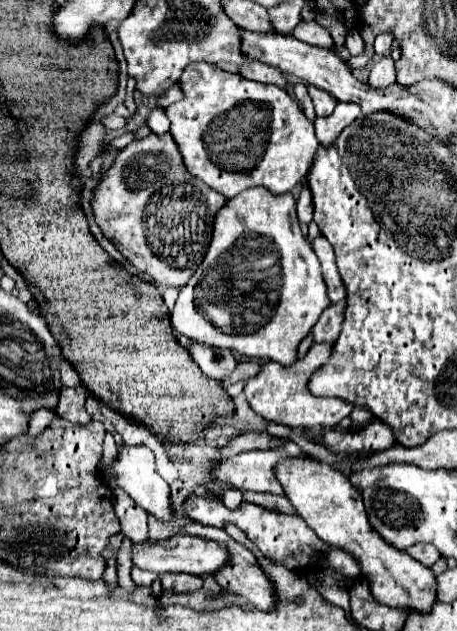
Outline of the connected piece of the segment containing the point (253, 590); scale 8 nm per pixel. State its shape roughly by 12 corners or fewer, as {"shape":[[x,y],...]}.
{"shape":[[227,543],[233,561],[215,581],[223,591],[275,609],[275,587],[255,555]]}

